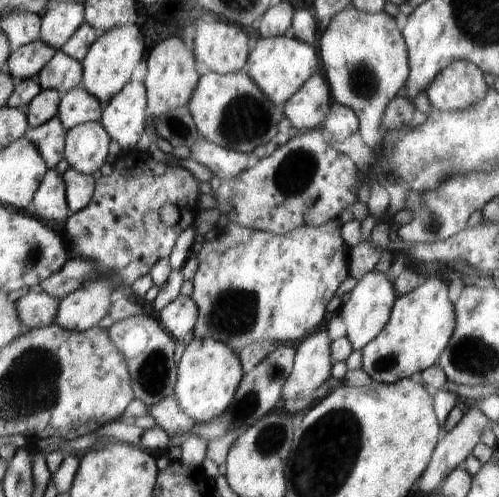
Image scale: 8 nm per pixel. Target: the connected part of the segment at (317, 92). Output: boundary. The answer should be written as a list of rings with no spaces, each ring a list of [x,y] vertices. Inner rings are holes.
[[[317,72],[286,102],[284,114],[290,119],[293,130],[304,132],[312,128],[320,128],[324,118],[312,118],[312,116],[326,114],[328,104],[330,104],[328,86]]]

